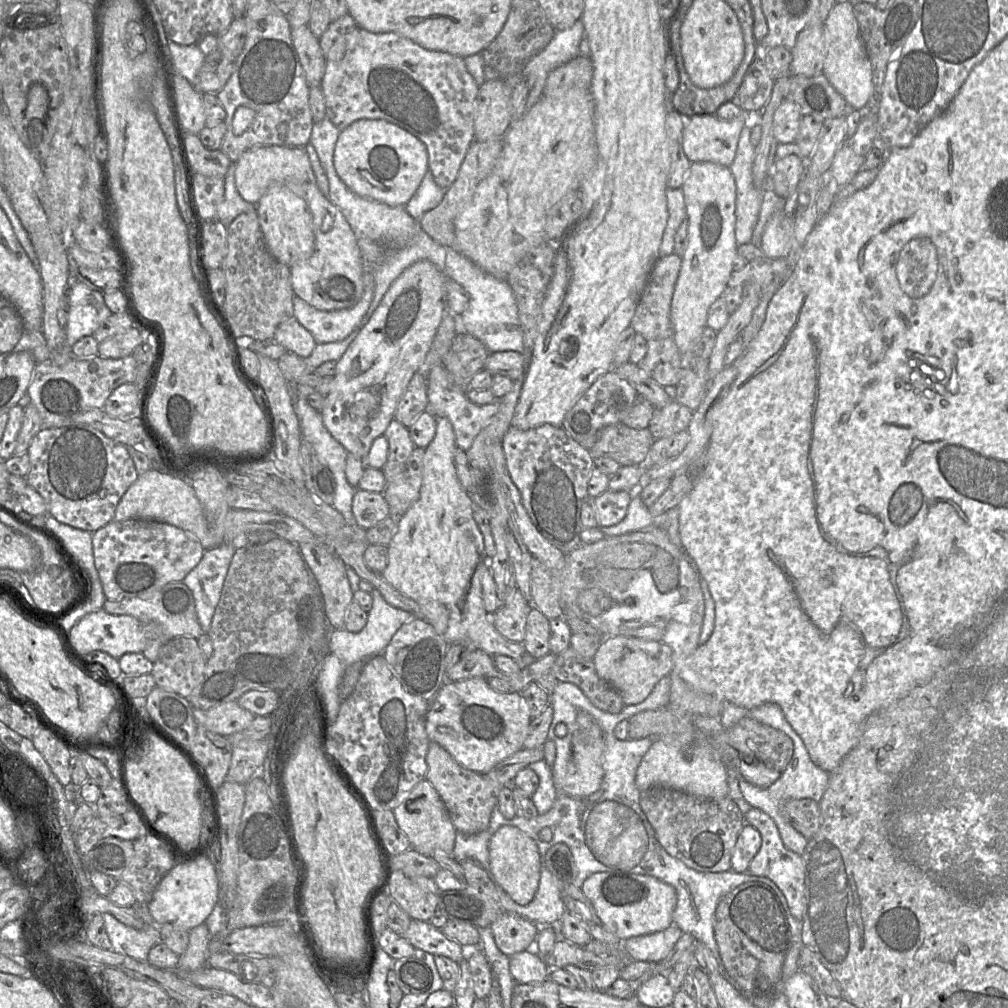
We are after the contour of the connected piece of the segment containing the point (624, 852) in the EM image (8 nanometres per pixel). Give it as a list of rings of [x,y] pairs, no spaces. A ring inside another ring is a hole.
[[[669,676],[662,678],[655,685],[645,700],[638,704],[625,705],[618,713],[609,713],[599,709],[589,700],[589,698],[579,689],[578,686],[570,682],[567,683],[558,681],[554,690],[549,693],[549,705],[551,705],[553,708],[553,720],[549,729],[548,739],[556,743],[556,740],[563,737],[565,748],[570,750],[570,732],[575,728],[578,710],[586,711],[597,722],[604,735],[604,775],[599,788],[588,796],[573,797],[557,793],[553,807],[545,814],[538,814],[532,818],[518,816],[514,818],[506,818],[500,813],[496,806],[491,814],[489,827],[486,830],[473,835],[457,832],[455,847],[452,854],[454,858],[459,862],[464,860],[473,860],[483,867],[487,872],[489,872],[489,841],[491,836],[499,827],[503,825],[516,826],[536,842],[541,857],[540,878],[537,891],[534,897],[527,904],[519,905],[514,902],[498,884],[496,884],[496,902],[502,907],[502,911],[514,913],[526,918],[537,924],[539,927],[559,924],[562,916],[566,912],[564,902],[561,898],[561,880],[549,871],[546,866],[544,856],[548,849],[553,845],[557,843],[565,843],[571,850],[578,874],[582,875],[582,879],[587,879],[590,875],[596,872],[626,872],[651,875],[675,888],[677,903],[673,912],[673,924],[662,931],[622,940],[622,951],[630,960],[644,962],[663,961],[665,958],[667,958],[677,941],[684,933],[691,934],[698,943],[703,943],[706,945],[718,958],[717,944],[714,936],[714,913],[719,900],[724,894],[734,889],[738,885],[749,881],[759,881],[761,877],[751,875],[747,871],[735,872],[733,870],[728,870],[718,873],[700,872],[689,868],[679,859],[669,855],[659,843],[654,834],[653,828],[641,809],[641,791],[636,786],[636,772],[638,766],[643,756],[649,750],[652,740],[650,737],[640,739],[627,738],[620,740],[614,735],[614,728],[620,721],[629,719],[632,715],[645,710],[657,710],[666,707],[670,699],[670,685],[671,680]],[[544,828],[549,828],[551,830],[551,839],[549,841],[545,841],[541,838],[541,830]]]

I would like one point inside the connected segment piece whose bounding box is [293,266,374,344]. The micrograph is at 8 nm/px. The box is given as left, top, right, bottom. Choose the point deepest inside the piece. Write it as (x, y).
(325, 326)

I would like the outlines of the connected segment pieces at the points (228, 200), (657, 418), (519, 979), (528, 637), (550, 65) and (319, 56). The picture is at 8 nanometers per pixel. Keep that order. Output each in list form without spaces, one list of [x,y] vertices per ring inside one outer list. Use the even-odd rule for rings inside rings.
[[[234,164],[229,167],[224,176],[224,201],[219,205],[215,219],[229,225],[238,215],[256,211],[256,204],[247,202],[239,194],[235,185]]]
[[[672,401],[666,406],[655,407],[648,429],[655,439],[687,431],[693,411]]]
[[[527,949],[510,956],[510,972],[516,983],[536,983],[548,980],[550,967],[533,949]]]
[[[532,608],[526,623],[524,649],[532,658],[542,658],[550,653],[550,620],[538,609]]]
[[[581,19],[566,30],[556,31],[550,43],[526,62],[518,74],[523,76],[534,73],[549,74],[556,67],[581,54],[579,46],[583,37],[584,25]]]
[[[309,27],[291,29],[291,38],[310,87],[320,87],[326,70],[326,58],[317,38]]]

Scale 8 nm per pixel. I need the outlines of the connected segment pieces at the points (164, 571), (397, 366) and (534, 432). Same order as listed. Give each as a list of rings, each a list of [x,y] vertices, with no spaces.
[[[148,520],[111,521],[92,534],[94,565],[107,600],[151,596],[170,582],[182,582],[200,562],[205,549],[190,532]]]
[[[420,260],[411,265],[392,283],[392,285],[384,295],[383,299],[381,300],[379,306],[373,312],[372,316],[360,329],[359,333],[351,342],[343,356],[338,361],[336,361],[335,374],[333,376],[333,387],[326,396],[325,405],[321,410],[321,413],[323,423],[327,430],[339,443],[343,445],[343,447],[346,449],[348,453],[353,454],[358,458],[366,459],[366,456],[372,446],[373,441],[384,434],[389,423],[394,419],[397,405],[401,397],[403,396],[412,376],[416,372],[425,369],[425,360],[427,354],[431,348],[431,345],[433,343],[437,330],[441,324],[443,314],[445,311],[445,282],[445,275],[430,261]]]
[[[551,424],[528,430],[511,426],[502,440],[502,448],[510,478],[518,488],[522,503],[536,529],[563,553],[577,550],[583,545],[581,533],[585,528],[581,521],[581,508],[584,502],[591,501],[588,483],[594,470],[594,458],[589,450],[572,439],[561,427]]]

